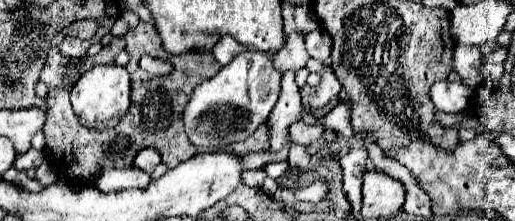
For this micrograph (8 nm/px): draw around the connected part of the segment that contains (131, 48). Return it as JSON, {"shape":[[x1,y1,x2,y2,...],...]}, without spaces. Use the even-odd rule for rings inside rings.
{"shape":[[84,19,72,23,68,29,58,32,59,34,57,33,51,40,46,67,42,69,42,75,40,75,40,79,44,83,48,83,48,87,50,87,50,93,46,97,48,123,44,123,44,137,46,137,46,149,56,157,56,165,64,167,62,171,70,181,76,179,84,185,90,185,92,179,104,167,130,167,136,153,146,149,146,147,156,149,162,157,162,163,168,169,174,169,176,165,188,161,192,155,198,153,198,149,188,141,188,137,184,133,182,111,192,95,192,89,200,81,216,75,220,71,220,63,214,59,212,53,206,53,206,51,188,51,184,55,168,55,168,53,158,51,158,47,154,47,154,45,158,45,158,33,156,33,154,25,138,21,138,25,124,35,126,37,126,51,130,55,130,63,126,65,126,69,132,77,132,105,116,127,110,127,104,131,92,131,92,129,86,129,78,121,78,117,74,115,72,105,70,105,70,91,76,85,76,81,80,79,80,73,88,71,92,65,113,63,116,55,124,47,124,39,114,37,112,43,108,47,104,47,94,59,90,59,90,57,82,57,82,59,66,57,58,51,58,43,66,35,89,40,96,34,97,29,98,24,94,20],[148,51,152,51,150,55,156,55,156,57,170,61,174,65,174,71,166,77,152,77,150,73,142,71,138,67,138,61,140,61,140,55,148,53],[68,65,74,65,74,75,66,75]]}

